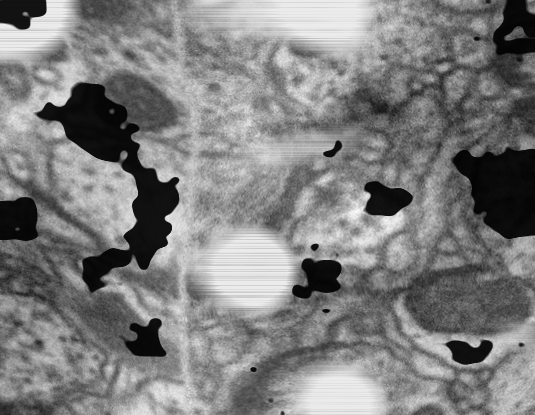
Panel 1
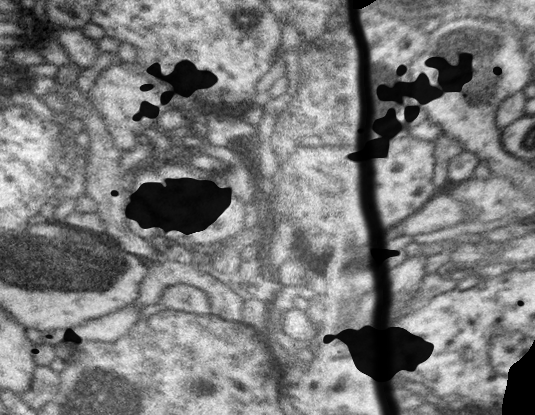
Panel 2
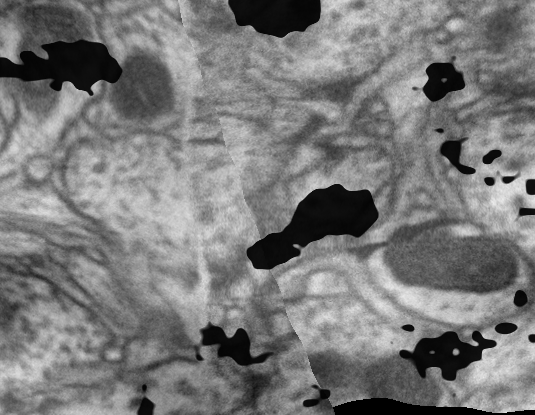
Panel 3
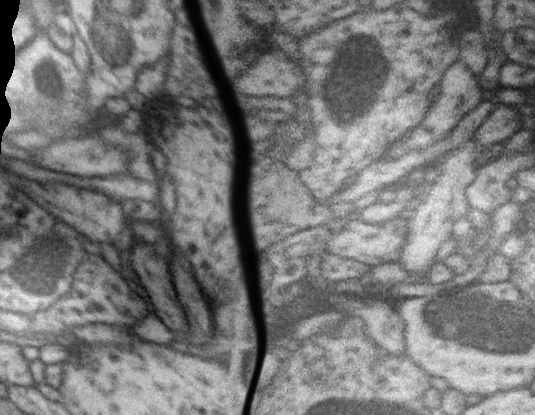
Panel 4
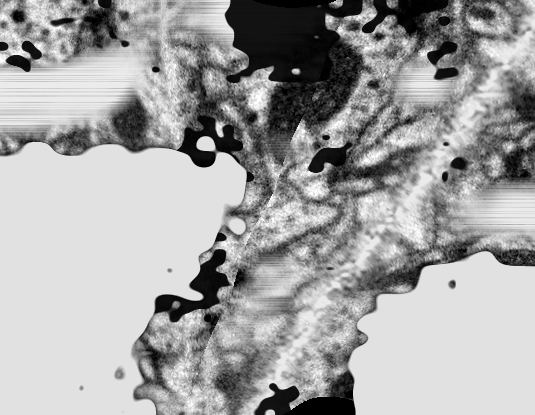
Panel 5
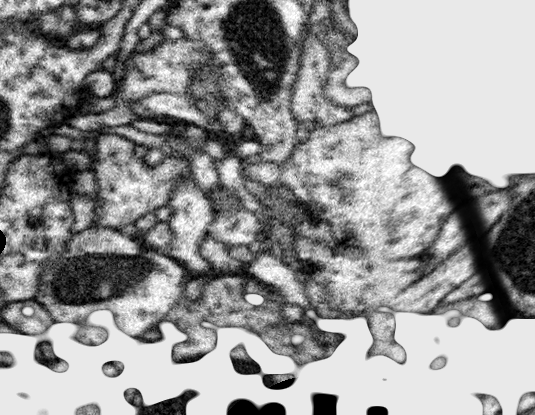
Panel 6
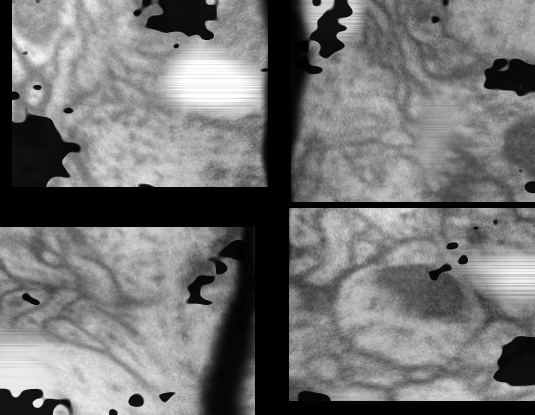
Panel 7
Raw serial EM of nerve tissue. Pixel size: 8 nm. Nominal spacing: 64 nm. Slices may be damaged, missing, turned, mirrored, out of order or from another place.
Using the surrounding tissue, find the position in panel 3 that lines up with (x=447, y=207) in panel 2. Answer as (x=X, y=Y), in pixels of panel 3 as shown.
(x=45, y=204)

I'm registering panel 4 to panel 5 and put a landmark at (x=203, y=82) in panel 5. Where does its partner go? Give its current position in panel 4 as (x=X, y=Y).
(x=267, y=34)

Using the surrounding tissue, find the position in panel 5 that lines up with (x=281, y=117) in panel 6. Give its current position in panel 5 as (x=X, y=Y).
(x=303, y=159)

